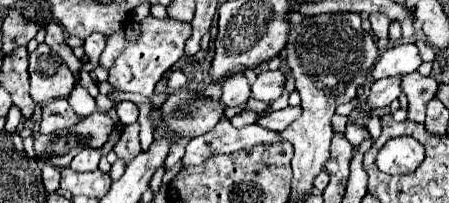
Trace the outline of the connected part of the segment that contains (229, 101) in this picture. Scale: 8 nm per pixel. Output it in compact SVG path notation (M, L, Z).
M233 75L231 79L227 79L227 83L223 83L221 103L225 107L239 107L245 105L249 99L251 99L251 87L245 75Z

